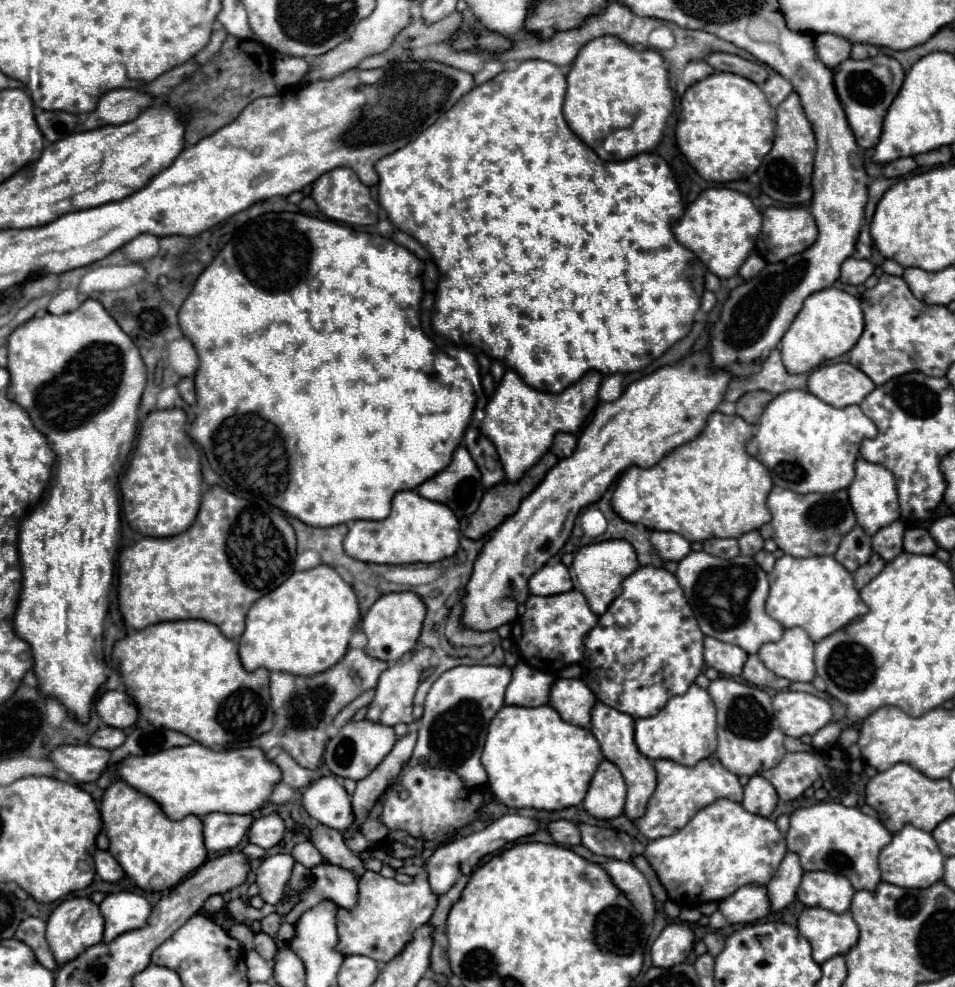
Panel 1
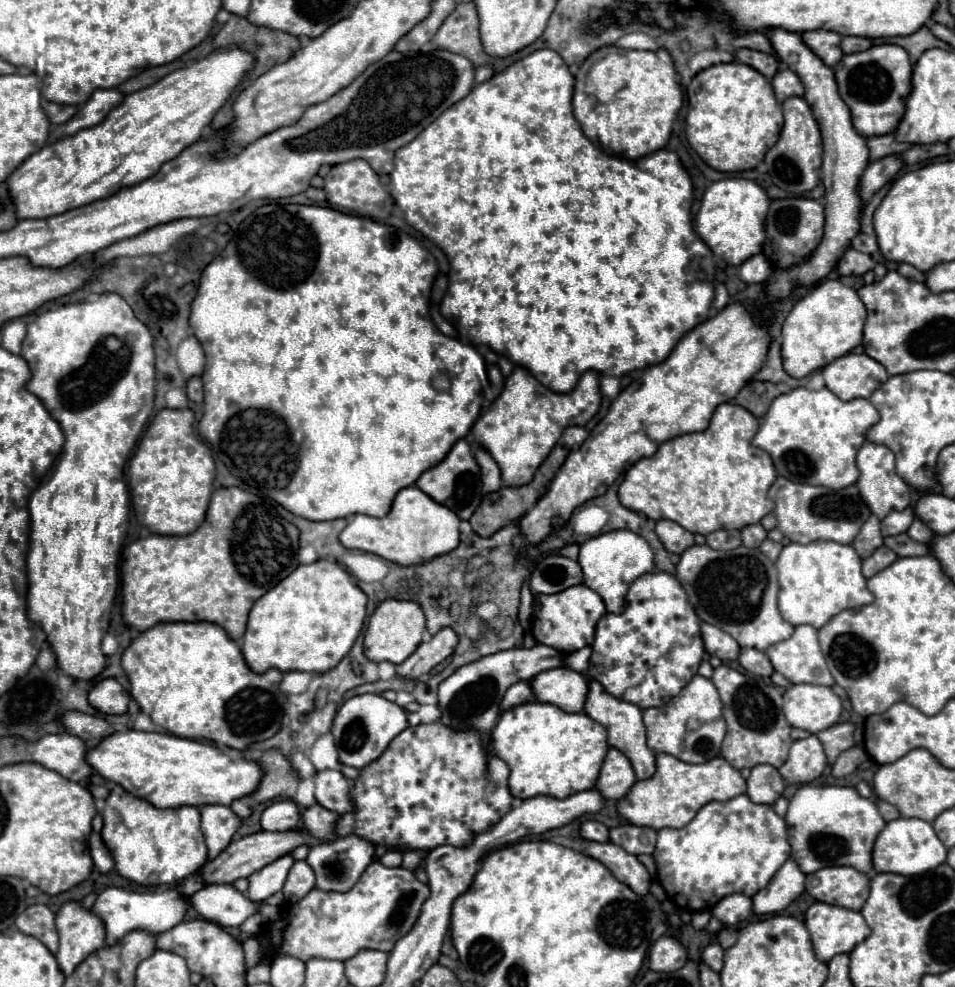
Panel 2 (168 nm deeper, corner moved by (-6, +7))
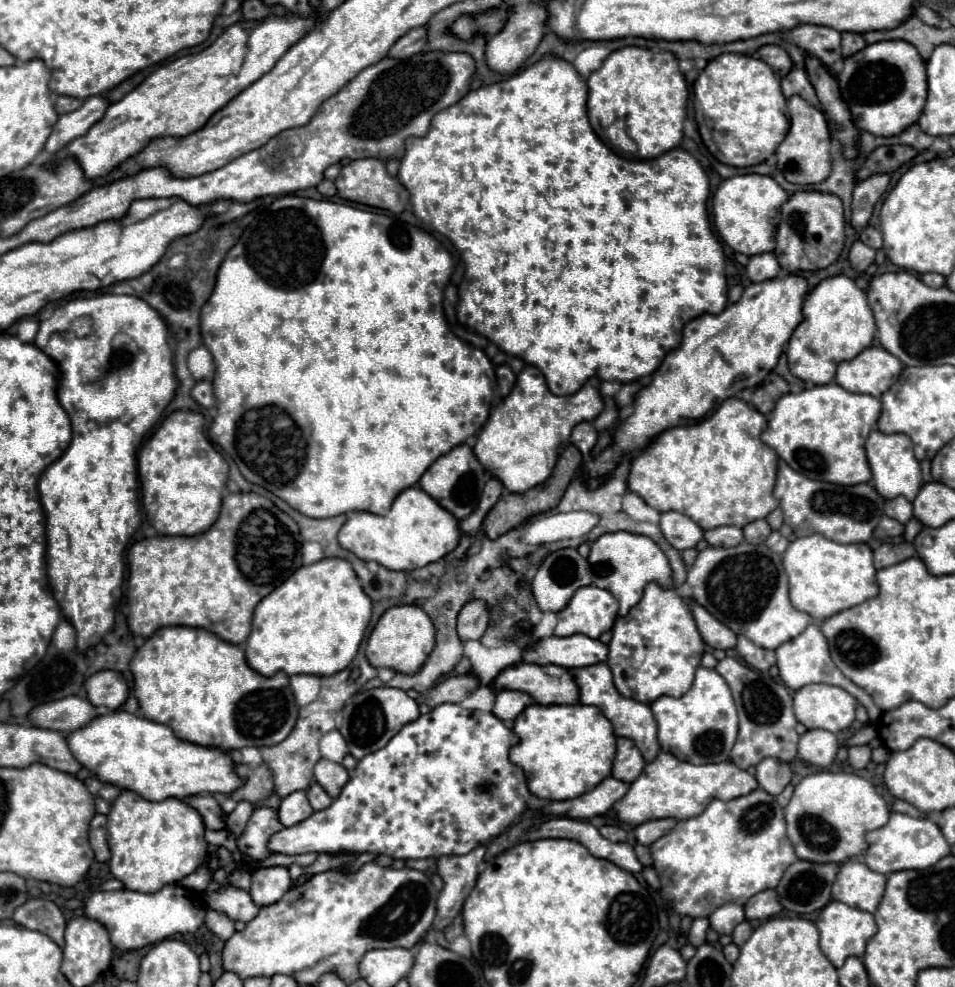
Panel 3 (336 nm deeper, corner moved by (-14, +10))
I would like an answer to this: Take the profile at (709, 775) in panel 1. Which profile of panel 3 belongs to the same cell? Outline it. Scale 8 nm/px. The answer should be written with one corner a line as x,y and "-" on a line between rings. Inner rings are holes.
659,752
659,756
645,766
639,780
635,780
635,784
629,786
627,794
621,800
617,800
613,808
619,820
631,826
639,826
647,820
659,820
659,818
687,820
699,816
707,808
707,804
715,798
733,800
749,794
755,788
757,780
745,770
737,768
733,762
695,766
675,758
669,752

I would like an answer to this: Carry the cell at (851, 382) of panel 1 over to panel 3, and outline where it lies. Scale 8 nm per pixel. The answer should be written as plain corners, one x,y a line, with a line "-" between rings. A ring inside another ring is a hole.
871,346
853,360
841,362
835,382
849,392
871,394
879,398
899,378
901,370
903,364
899,358
891,356
881,346

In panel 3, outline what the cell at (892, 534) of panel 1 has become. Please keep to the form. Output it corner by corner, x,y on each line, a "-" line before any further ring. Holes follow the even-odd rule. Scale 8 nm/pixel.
897,496
895,500
885,502
885,514
897,520
899,524
907,524
913,518
913,508
911,502
907,502
903,496

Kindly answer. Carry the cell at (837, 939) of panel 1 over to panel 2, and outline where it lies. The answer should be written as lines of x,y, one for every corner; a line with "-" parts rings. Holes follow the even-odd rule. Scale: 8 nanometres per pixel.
819,901
807,909
805,925
811,933
815,955
823,963
827,963
829,959
833,959
839,953
851,953
853,947
859,945
863,939
867,939
867,935
871,933
871,929
867,927
865,919
859,911
851,911
851,909
843,909
843,907
827,905
827,903
819,903

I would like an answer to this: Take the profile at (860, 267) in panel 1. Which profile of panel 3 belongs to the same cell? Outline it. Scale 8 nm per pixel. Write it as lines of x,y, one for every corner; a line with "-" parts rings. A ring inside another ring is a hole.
857,240
849,250
849,262
857,272
865,272
875,262
875,250

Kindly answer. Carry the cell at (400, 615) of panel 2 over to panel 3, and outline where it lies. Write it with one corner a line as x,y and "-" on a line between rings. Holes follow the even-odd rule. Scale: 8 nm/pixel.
393,606
389,608
373,628
369,640
367,640
367,658
375,668
387,666
393,668
395,672
403,674
413,674
421,668
429,652
433,650
435,644
435,626
431,624
431,618
423,608
419,606

